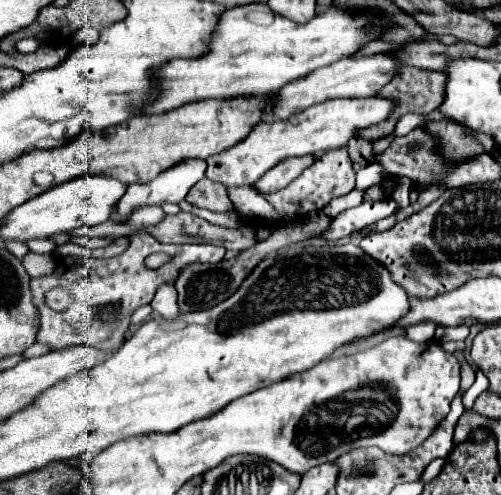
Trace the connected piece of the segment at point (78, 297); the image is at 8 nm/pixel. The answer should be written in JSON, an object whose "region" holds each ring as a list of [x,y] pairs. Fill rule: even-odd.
{"region":[[[143,231],[131,233],[127,235],[127,239],[129,239],[129,247],[117,257],[109,257],[109,259],[67,257],[57,265],[55,273],[47,277],[31,279],[33,303],[39,309],[39,317],[41,317],[41,327],[37,333],[39,343],[49,345],[51,349],[65,349],[69,345],[87,343],[111,355],[125,341],[123,335],[129,327],[131,313],[137,307],[151,303],[159,285],[173,283],[179,275],[179,269],[189,263],[219,263],[225,255],[225,247],[217,247],[217,245],[163,245]],[[157,251],[169,253],[173,261],[155,271],[149,271],[143,265],[143,259]],[[49,287],[63,287],[71,291],[75,297],[73,305],[63,313],[51,311],[43,301],[43,295],[45,291],[49,291]]]}

